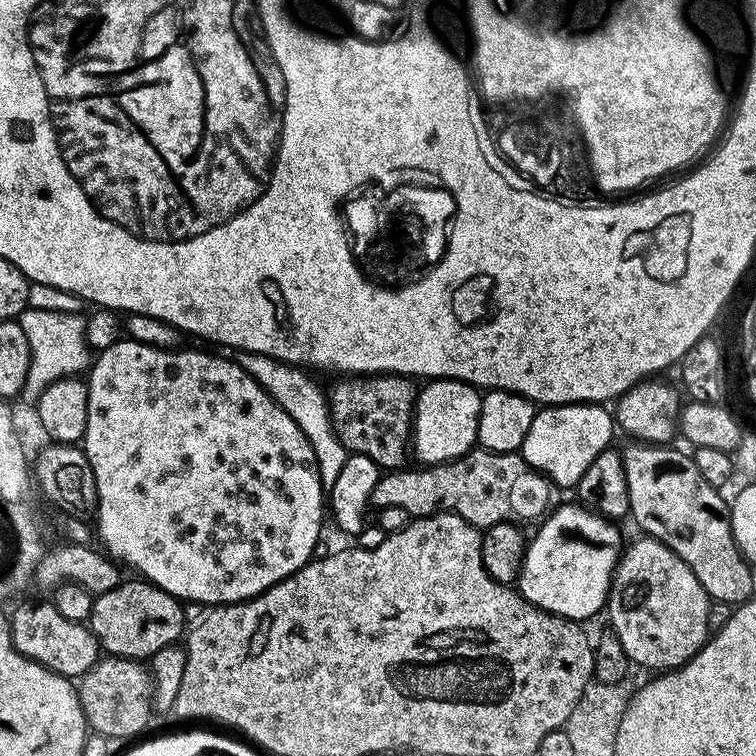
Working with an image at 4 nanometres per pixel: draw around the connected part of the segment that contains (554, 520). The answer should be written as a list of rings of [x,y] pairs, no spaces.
[[[571,503],[562,505],[556,513],[553,511],[539,525],[536,537],[527,541],[518,591],[542,610],[565,616],[567,620],[585,622],[608,603],[612,576],[622,555],[622,543],[616,529],[619,527],[613,521],[579,503]]]

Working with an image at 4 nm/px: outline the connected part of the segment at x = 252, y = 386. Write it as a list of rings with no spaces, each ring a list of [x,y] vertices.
[[[122,338],[91,361],[86,376],[88,386],[88,417],[82,447],[92,467],[96,483],[95,535],[100,535],[103,551],[121,565],[133,568],[149,584],[157,584],[181,602],[215,606],[240,604],[252,600],[270,586],[285,580],[313,559],[319,545],[319,528],[326,517],[326,489],[319,478],[318,462],[307,436],[297,422],[282,409],[237,363],[212,352],[199,352],[196,348],[159,348],[146,346],[131,338]]]

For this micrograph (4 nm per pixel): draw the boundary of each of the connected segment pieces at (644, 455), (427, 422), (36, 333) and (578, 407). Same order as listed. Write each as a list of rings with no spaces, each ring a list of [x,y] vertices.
[[[628,442],[622,448],[624,457],[624,469],[626,470],[626,486],[630,490],[630,506],[628,511],[631,519],[636,519],[636,524],[641,528],[645,537],[660,540],[690,570],[694,570],[694,578],[702,582],[708,596],[713,601],[722,601],[733,606],[739,606],[753,597],[752,572],[753,565],[745,560],[741,554],[736,539],[732,533],[732,522],[729,519],[730,505],[722,502],[720,489],[710,486],[706,478],[694,466],[691,455],[686,451],[679,452],[676,446],[661,446],[659,444],[641,444],[639,442]]]
[[[429,379],[425,388],[416,393],[416,411],[412,414],[412,435],[410,437],[410,452],[416,456],[421,465],[445,464],[448,460],[456,460],[468,451],[477,447],[478,414],[480,413],[481,389],[475,384],[467,384],[465,380]]]
[[[26,308],[20,313],[18,322],[30,346],[30,370],[27,371],[21,399],[34,404],[46,386],[62,377],[83,373],[90,364],[90,350],[87,346],[87,323],[79,314],[54,312]]]
[[[557,404],[555,406],[544,406],[537,411],[534,422],[526,433],[526,442],[522,442],[520,455],[531,468],[544,473],[553,485],[575,489],[576,484],[586,474],[586,466],[602,454],[612,443],[612,432],[614,433],[614,416],[611,411],[607,412],[607,407],[599,404]]]

